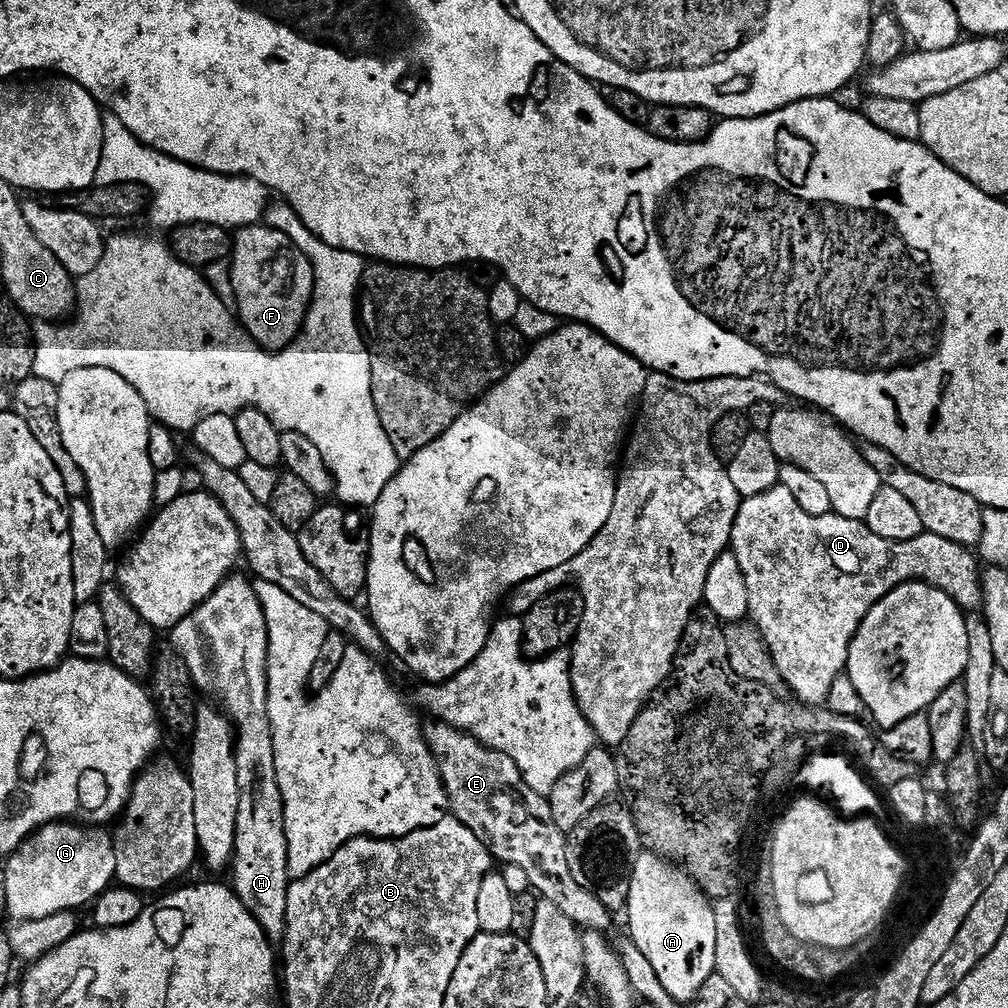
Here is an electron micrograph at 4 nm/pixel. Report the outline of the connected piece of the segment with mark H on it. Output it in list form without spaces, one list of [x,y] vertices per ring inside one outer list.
[[[217,588],[215,594],[170,629],[171,647],[186,662],[197,689],[220,699],[219,707],[235,729],[238,816],[231,883],[237,898],[262,926],[269,941],[280,942],[286,930],[290,877],[284,799],[278,788],[274,738],[267,714],[267,624],[254,588],[238,594],[228,596]]]

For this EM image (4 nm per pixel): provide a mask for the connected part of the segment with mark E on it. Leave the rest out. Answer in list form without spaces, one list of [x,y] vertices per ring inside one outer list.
[[[443,722],[427,725],[424,736],[429,750],[436,757],[436,765],[440,768],[451,815],[463,822],[488,847],[488,851],[497,861],[522,866],[522,870],[526,870],[529,885],[543,899],[554,902],[554,906],[558,906],[558,910],[562,910],[562,914],[566,914],[566,918],[570,918],[573,924],[586,930],[608,930],[614,920],[613,913],[609,912],[606,906],[602,906],[602,902],[598,902],[598,898],[594,898],[590,890],[578,886],[566,858],[566,833],[555,825],[548,797],[534,794],[534,790],[526,786],[514,758],[510,758],[505,752],[486,747],[481,740],[476,740],[467,732],[460,732]]]

